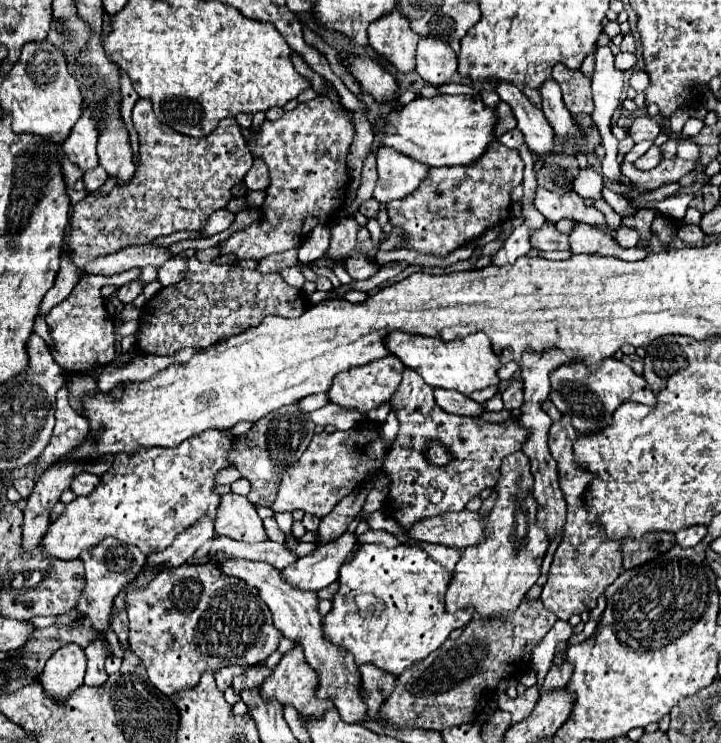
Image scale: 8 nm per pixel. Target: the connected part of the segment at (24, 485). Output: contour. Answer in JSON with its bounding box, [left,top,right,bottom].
[10,478,34,498]

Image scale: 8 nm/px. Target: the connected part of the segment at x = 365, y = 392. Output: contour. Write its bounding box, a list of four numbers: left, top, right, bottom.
[328,356,404,414]

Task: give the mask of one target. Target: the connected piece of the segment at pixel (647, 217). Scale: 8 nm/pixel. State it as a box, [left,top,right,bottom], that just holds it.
[622,210,656,242]

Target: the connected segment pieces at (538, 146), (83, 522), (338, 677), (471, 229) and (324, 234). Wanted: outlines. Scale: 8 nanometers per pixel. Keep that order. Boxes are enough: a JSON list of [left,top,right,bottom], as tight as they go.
[[496,82,554,154],[42,430,234,560],[210,552,366,724],[386,142,524,256],[300,224,330,264]]

